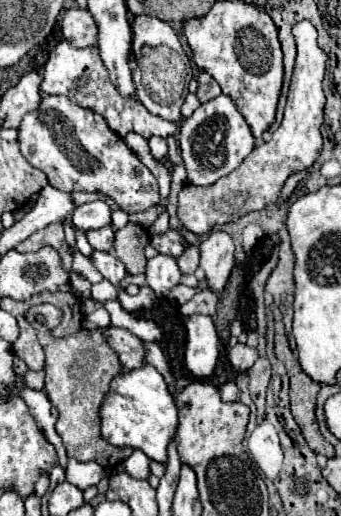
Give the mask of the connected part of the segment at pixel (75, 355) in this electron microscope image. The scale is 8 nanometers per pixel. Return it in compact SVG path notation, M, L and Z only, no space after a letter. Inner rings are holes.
M34 305L28 309L26 317L32 323L32 327L38 331L38 341L46 353L46 395L52 401L52 405L60 411L56 429L58 435L64 441L64 447L70 457L76 457L80 461L96 461L104 469L112 469L116 463L130 457L130 449L120 449L110 445L100 435L100 407L104 401L104 393L110 391L110 381L114 377L122 375L124 369L118 365L118 353L110 349L110 343L106 341L104 327L98 327L94 331L80 329L72 337L56 339L52 335L54 321L50 321L50 307L52 305ZM36 315L42 315L44 321L36 321Z

